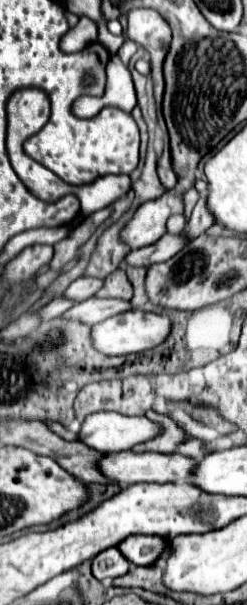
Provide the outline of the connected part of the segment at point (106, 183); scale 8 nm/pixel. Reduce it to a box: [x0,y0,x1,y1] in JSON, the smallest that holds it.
[71,175,131,217]

